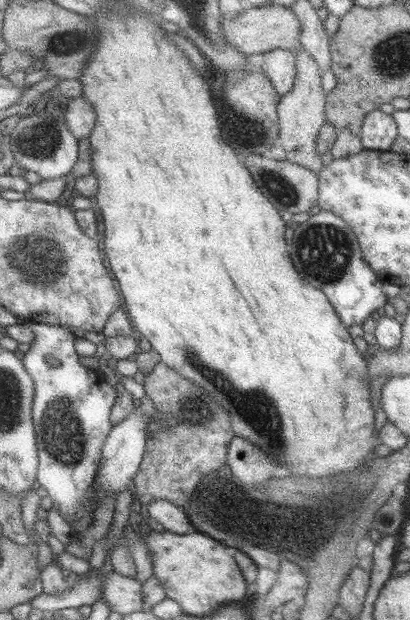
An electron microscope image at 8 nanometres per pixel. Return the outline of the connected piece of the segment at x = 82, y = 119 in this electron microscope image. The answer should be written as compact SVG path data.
M84 96L71 99L68 107L69 109L63 117L68 122L68 125L72 127L72 131L75 132L76 137L80 140L91 137L92 132L98 126L96 107Z

